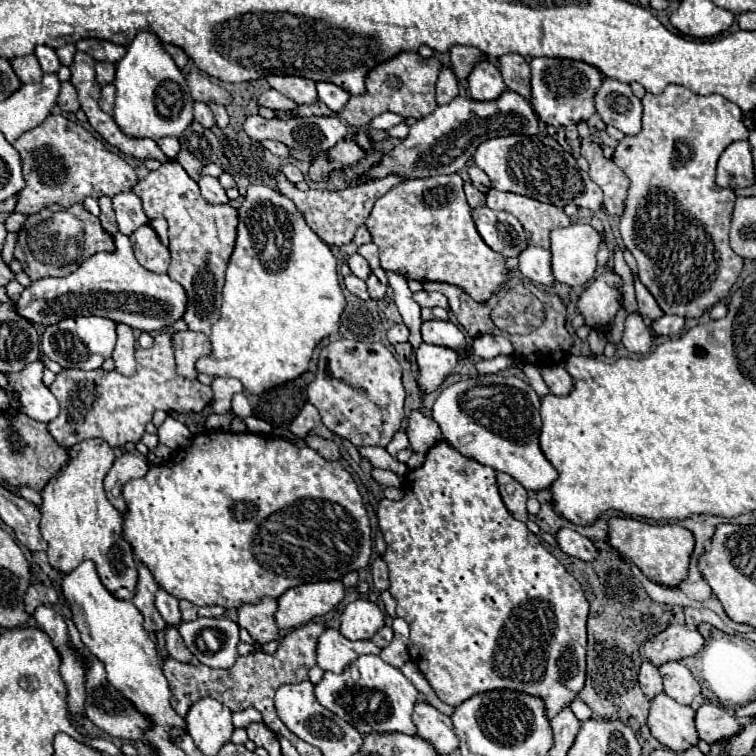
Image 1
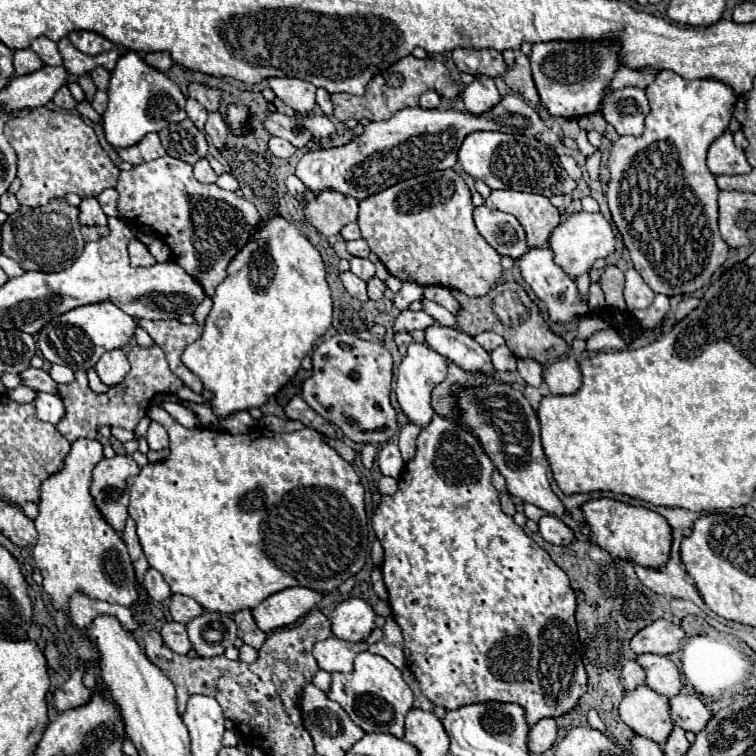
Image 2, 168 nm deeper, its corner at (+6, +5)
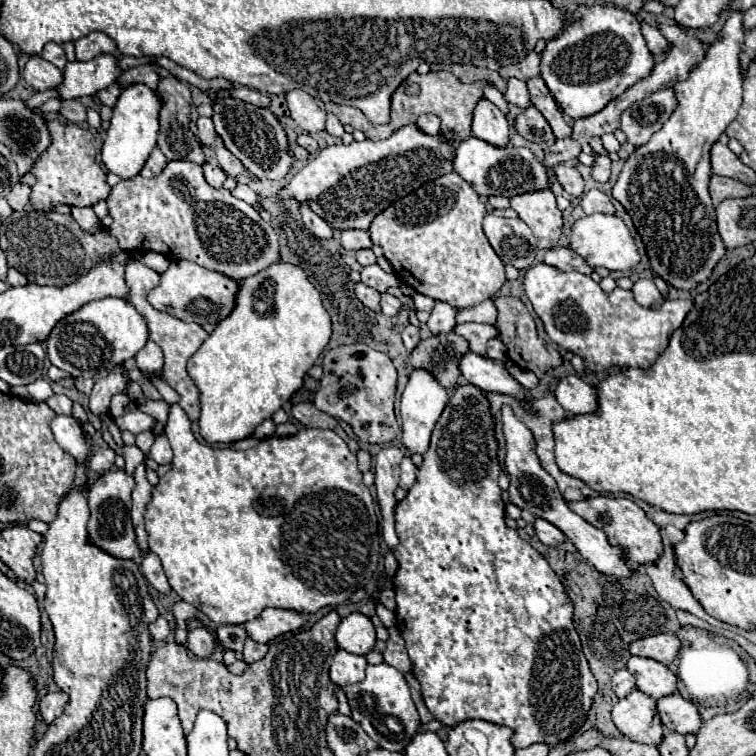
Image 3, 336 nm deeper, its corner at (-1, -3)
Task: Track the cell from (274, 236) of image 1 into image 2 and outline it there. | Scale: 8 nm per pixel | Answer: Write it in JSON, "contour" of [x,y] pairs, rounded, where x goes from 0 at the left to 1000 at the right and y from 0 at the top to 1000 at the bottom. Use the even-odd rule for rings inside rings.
{"contour":[[[360,282],[360,292],[357,295],[347,295],[347,303],[333,313],[333,319],[304,345],[302,351],[302,366],[286,380],[286,388],[280,393],[280,411],[275,414],[272,419],[272,427],[270,427],[270,440],[267,446],[254,454],[251,459],[246,459],[243,470],[241,470],[241,480],[257,493],[265,499],[270,515],[280,517],[283,528],[278,528],[278,541],[286,552],[296,554],[312,544],[323,544],[323,541],[333,541],[333,538],[347,538],[360,522],[365,522],[397,488],[397,478],[413,464],[415,454],[431,443],[431,438],[437,435],[437,427],[439,427],[439,393],[437,393],[437,380],[431,374],[431,356],[429,356],[429,348],[426,348],[426,340],[423,335],[418,332],[418,327],[413,327],[407,321],[405,313],[399,313],[394,308],[394,303],[389,298],[384,298],[373,284],[368,282]]]}

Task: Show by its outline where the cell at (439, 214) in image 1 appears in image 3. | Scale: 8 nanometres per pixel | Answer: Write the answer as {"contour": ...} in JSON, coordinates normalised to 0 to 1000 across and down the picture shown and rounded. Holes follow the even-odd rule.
{"contour":[[[594,229],[565,245],[557,245],[552,253],[536,258],[536,263],[515,271],[493,290],[488,313],[493,324],[501,324],[507,329],[507,337],[525,358],[522,364],[546,385],[578,398],[591,398],[599,406],[623,406],[642,396],[649,396],[671,372],[668,351],[649,329],[636,300],[642,282],[642,269],[634,263],[626,247],[604,229]]]}

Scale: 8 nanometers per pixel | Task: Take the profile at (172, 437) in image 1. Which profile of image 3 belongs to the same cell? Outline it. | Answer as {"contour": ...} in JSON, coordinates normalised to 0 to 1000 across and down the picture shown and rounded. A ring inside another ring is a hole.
{"contour":[[[213,573],[213,575],[205,581],[205,586],[202,586],[200,597],[197,597],[197,604],[200,604],[205,612],[210,612],[210,615],[226,612],[229,597],[226,597],[226,589],[224,589],[218,573]]]}

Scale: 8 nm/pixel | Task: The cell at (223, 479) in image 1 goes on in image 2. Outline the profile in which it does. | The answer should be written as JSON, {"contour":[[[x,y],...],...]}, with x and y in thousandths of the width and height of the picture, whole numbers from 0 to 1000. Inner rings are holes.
{"contour":[[[198,538],[196,552],[222,570],[225,578],[225,604],[220,604],[212,612],[196,612],[193,618],[185,620],[185,626],[175,634],[169,634],[172,642],[172,671],[169,679],[183,694],[183,710],[185,721],[193,731],[193,739],[198,750],[209,753],[220,771],[225,774],[228,784],[249,787],[259,792],[270,806],[286,808],[286,811],[315,811],[320,806],[336,806],[344,795],[352,790],[381,779],[381,776],[405,776],[421,784],[431,784],[444,779],[450,771],[458,769],[458,755],[460,766],[468,763],[484,745],[484,726],[487,726],[487,692],[484,692],[484,671],[481,671],[481,644],[466,620],[460,610],[455,610],[423,575],[418,567],[402,565],[389,573],[362,573],[354,567],[344,570],[331,570],[325,575],[304,575],[296,570],[280,570],[280,567],[246,567],[241,565],[225,546],[220,546],[212,538]]]}

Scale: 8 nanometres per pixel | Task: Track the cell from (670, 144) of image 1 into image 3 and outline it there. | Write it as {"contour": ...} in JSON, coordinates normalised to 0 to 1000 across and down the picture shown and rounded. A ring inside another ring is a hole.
{"contour":[[[970,17],[954,49],[938,60],[930,81],[906,107],[890,112],[896,144],[885,160],[864,176],[858,189],[840,194],[808,253],[845,306],[864,364],[893,382],[919,382],[943,364],[943,353],[959,340],[959,324],[948,306],[948,282],[938,258],[938,239],[943,231],[938,200],[972,157],[980,139],[980,28],[983,20]]]}

